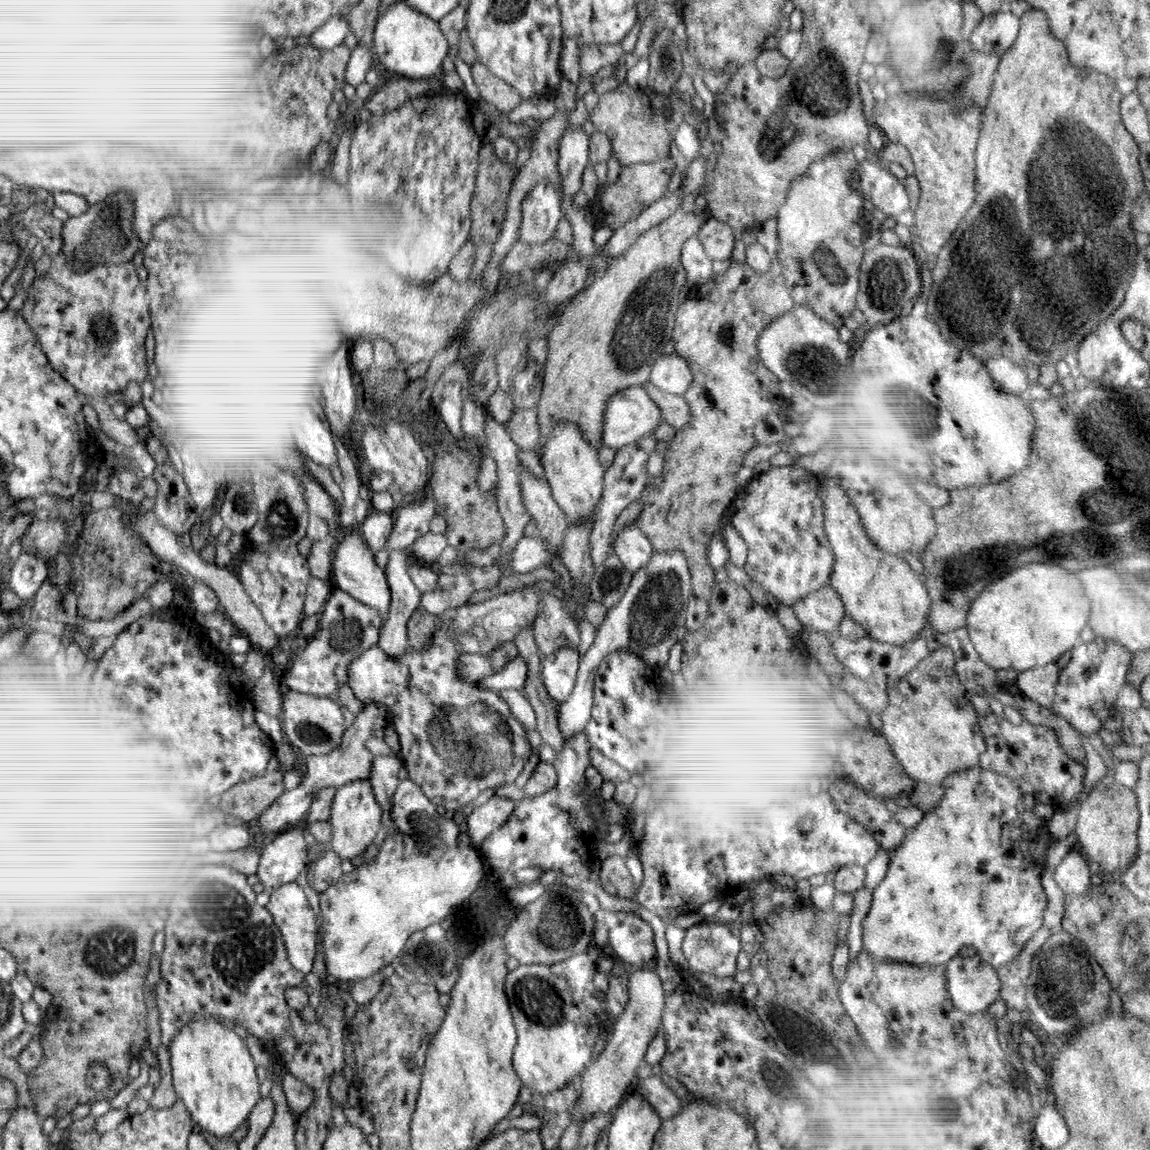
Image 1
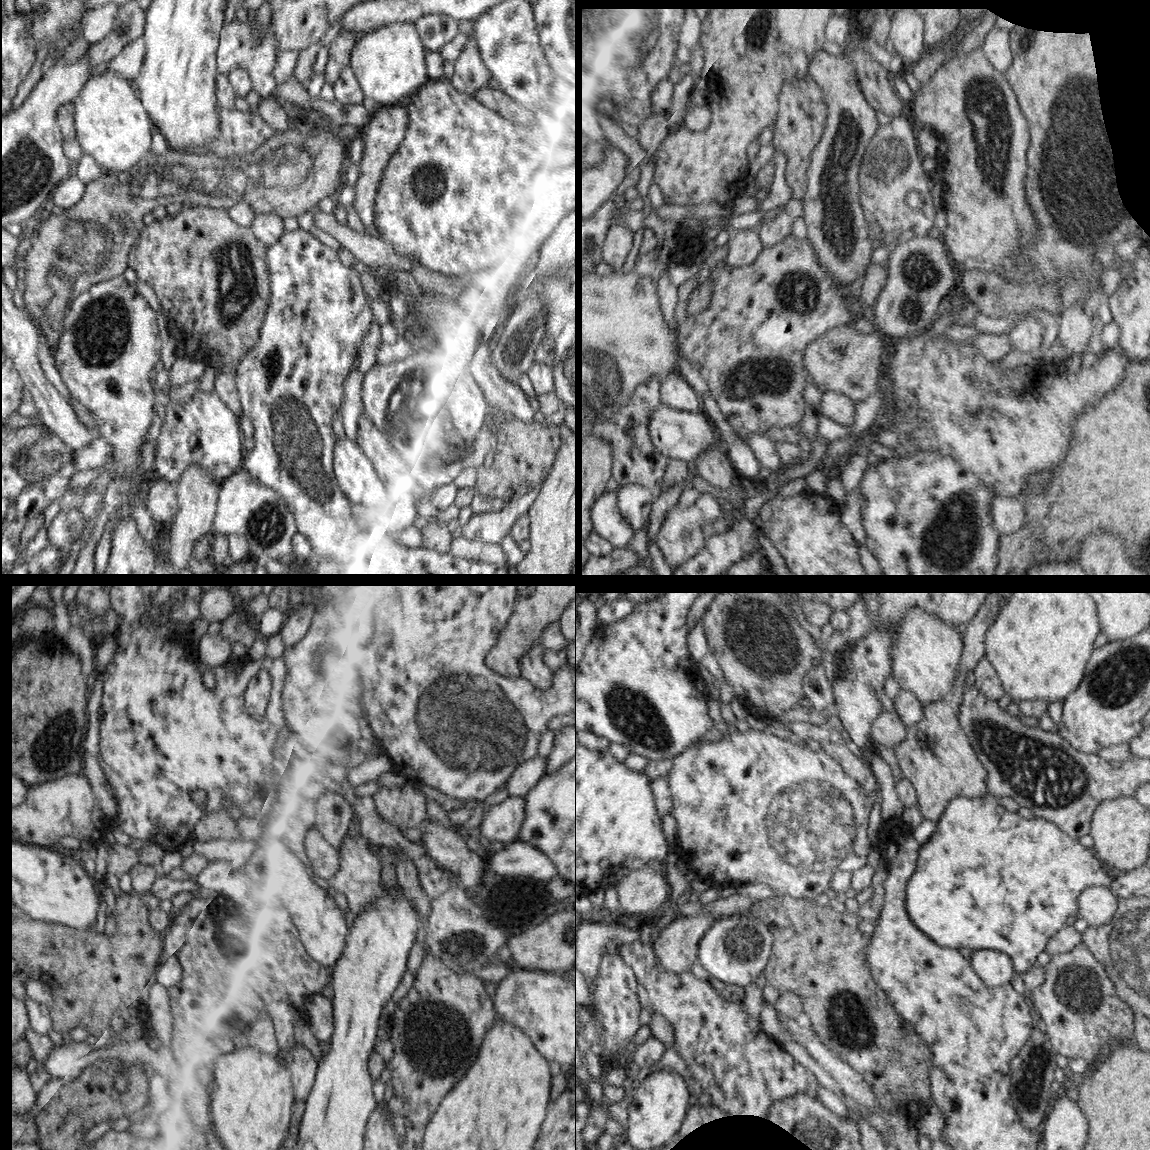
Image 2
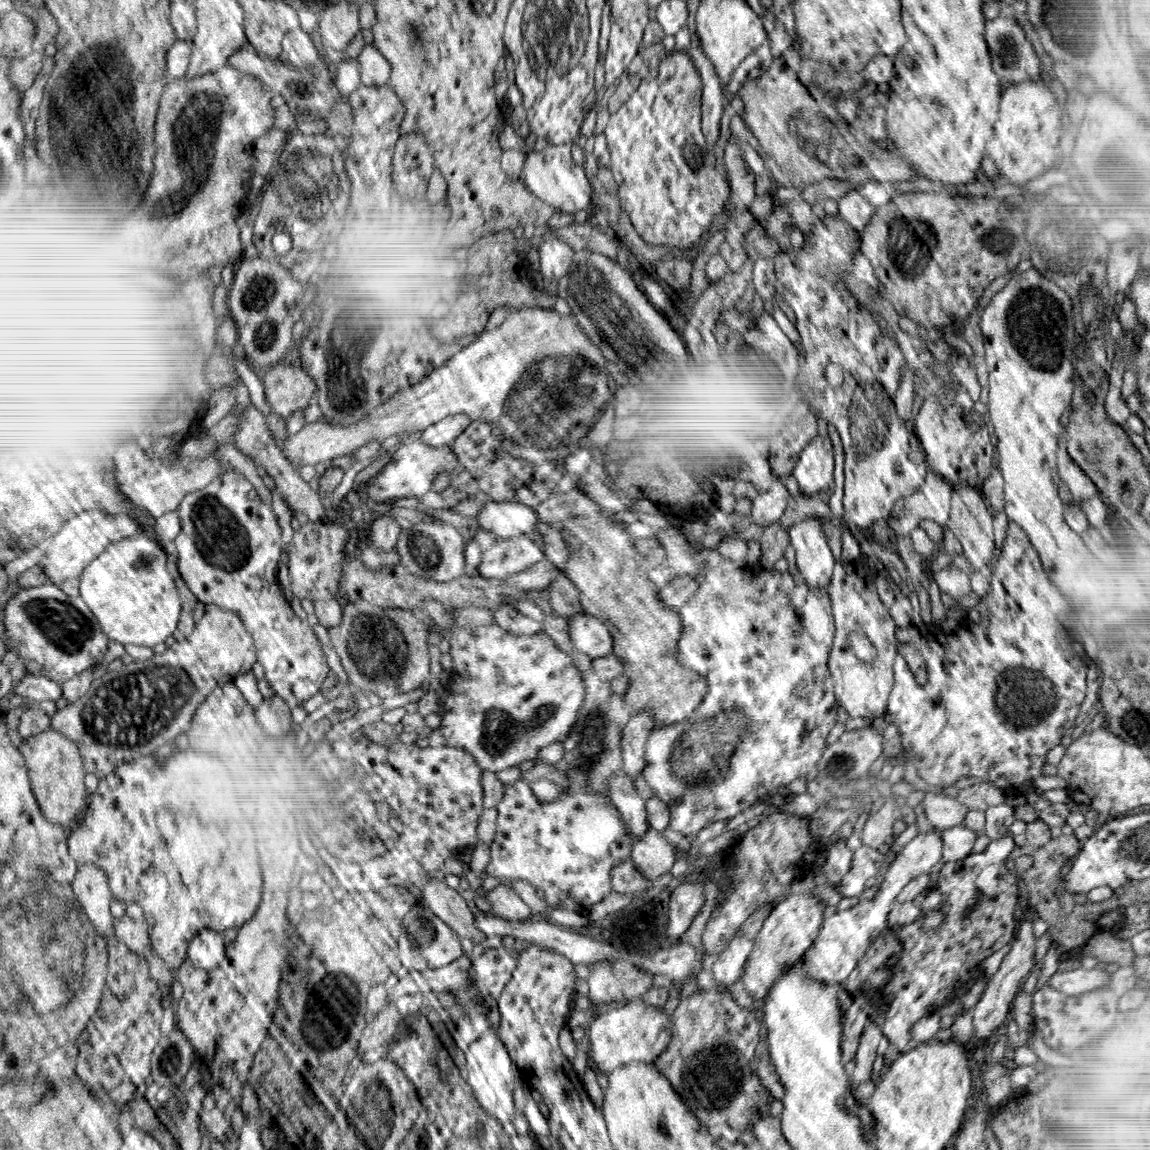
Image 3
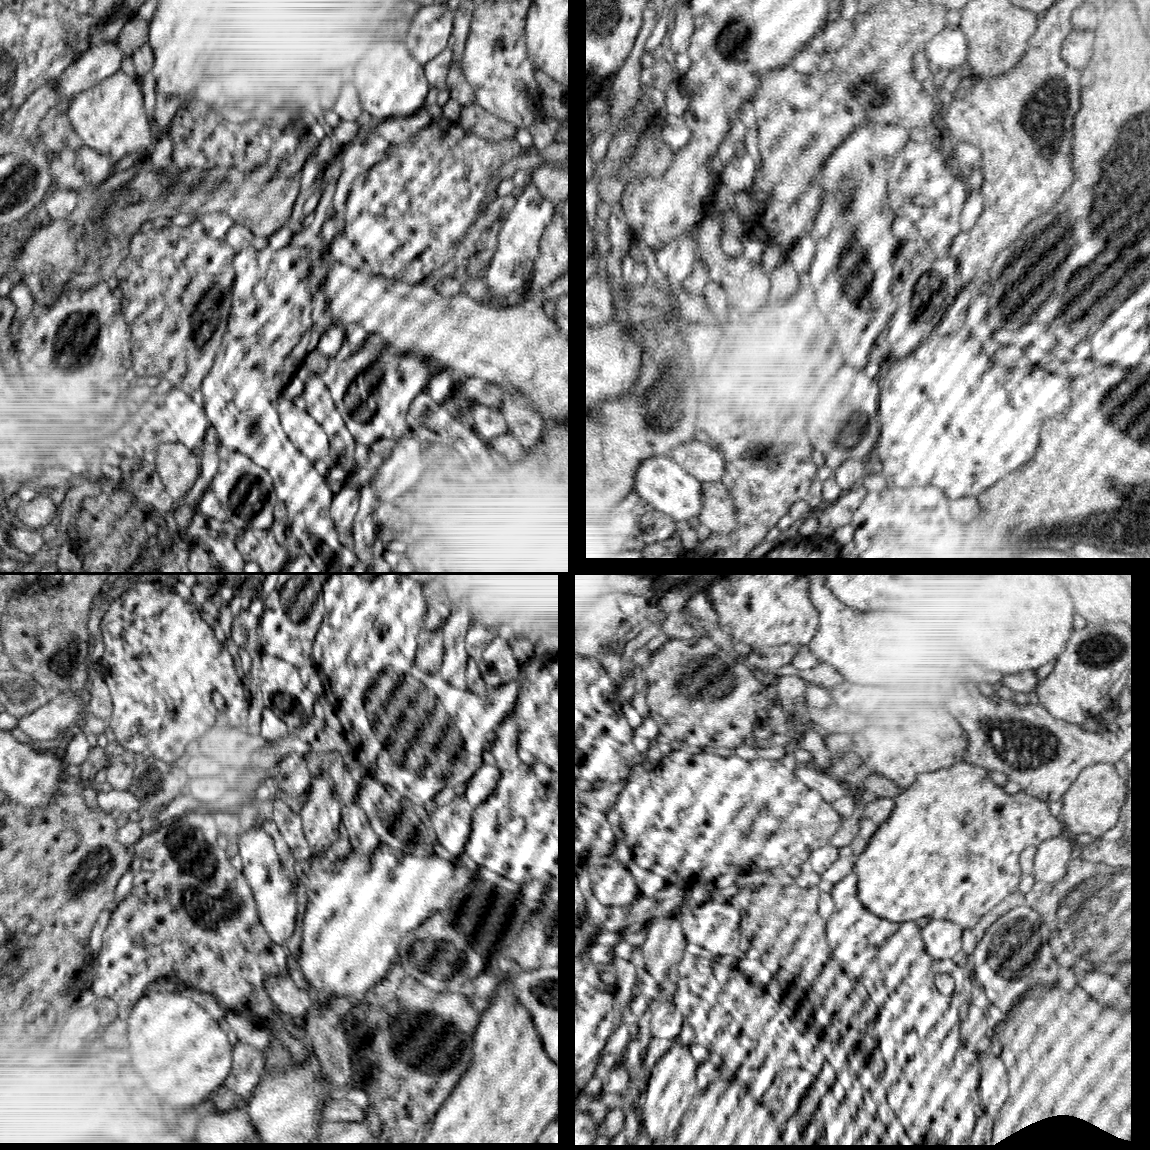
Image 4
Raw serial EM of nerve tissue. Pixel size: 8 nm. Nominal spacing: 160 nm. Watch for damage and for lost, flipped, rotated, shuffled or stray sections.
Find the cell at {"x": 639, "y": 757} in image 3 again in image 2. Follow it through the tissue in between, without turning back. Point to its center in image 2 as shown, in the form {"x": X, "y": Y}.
{"x": 533, "y": 669}

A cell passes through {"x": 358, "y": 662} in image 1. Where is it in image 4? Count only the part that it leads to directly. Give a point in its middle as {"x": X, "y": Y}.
{"x": 398, "y": 724}

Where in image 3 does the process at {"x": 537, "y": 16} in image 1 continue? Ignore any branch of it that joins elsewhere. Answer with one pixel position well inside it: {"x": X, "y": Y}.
{"x": 628, "y": 19}

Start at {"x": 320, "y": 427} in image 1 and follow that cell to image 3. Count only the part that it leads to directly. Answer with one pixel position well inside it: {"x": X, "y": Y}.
{"x": 814, "y": 468}

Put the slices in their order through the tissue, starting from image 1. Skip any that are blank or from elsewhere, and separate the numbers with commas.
1, 4, 2, 3

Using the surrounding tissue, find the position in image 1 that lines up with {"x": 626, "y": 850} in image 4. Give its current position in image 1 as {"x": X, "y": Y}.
{"x": 652, "y": 855}

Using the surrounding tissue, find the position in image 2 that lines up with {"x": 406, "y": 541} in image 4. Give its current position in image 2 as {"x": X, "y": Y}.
{"x": 467, "y": 526}

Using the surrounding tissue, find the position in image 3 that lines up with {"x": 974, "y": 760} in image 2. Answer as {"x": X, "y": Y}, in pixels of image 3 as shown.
{"x": 196, "y": 711}

